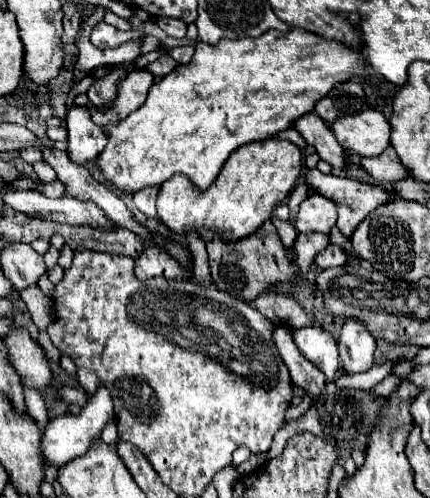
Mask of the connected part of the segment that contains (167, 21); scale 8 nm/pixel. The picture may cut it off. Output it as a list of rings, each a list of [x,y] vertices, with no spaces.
[[[157,18],[157,26],[173,38],[185,38],[187,24],[179,18]]]

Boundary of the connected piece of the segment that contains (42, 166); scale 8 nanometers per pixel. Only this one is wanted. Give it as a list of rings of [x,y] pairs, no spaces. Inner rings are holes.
[[[39,160],[37,164],[33,164],[33,168],[35,168],[35,172],[37,172],[37,176],[39,176],[39,180],[41,180],[43,184],[53,184],[53,182],[57,182],[57,172],[55,172],[47,162]]]

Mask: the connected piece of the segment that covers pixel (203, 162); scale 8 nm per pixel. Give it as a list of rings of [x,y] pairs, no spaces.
[[[291,28],[289,32],[279,32],[279,30],[269,30],[267,34],[259,36],[259,38],[237,38],[237,40],[229,40],[229,38],[223,38],[219,40],[219,44],[211,46],[211,44],[205,44],[205,42],[197,42],[195,44],[195,56],[189,64],[183,64],[183,66],[177,66],[171,74],[167,74],[161,82],[153,84],[149,88],[149,96],[145,100],[143,106],[139,106],[137,110],[133,110],[127,118],[119,120],[117,124],[107,124],[103,126],[103,130],[107,132],[107,148],[103,150],[103,154],[99,154],[99,158],[95,160],[97,162],[97,168],[101,170],[103,178],[107,182],[111,182],[119,194],[135,194],[139,192],[141,188],[147,188],[147,186],[161,186],[165,180],[173,178],[175,174],[183,174],[187,176],[187,180],[191,180],[191,184],[201,192],[201,190],[207,190],[207,186],[211,186],[219,174],[219,170],[223,168],[225,160],[231,156],[231,152],[235,152],[237,148],[245,146],[245,144],[251,144],[251,142],[257,142],[257,140],[267,140],[271,136],[275,136],[277,132],[289,128],[297,118],[301,118],[303,114],[311,112],[315,102],[319,98],[323,98],[335,84],[339,82],[345,82],[345,80],[351,80],[353,76],[365,76],[367,78],[367,72],[363,70],[363,66],[367,66],[359,54],[359,50],[353,50],[351,46],[343,46],[341,42],[335,42],[335,40],[325,40],[317,34],[311,34],[307,30],[301,30],[301,28]]]

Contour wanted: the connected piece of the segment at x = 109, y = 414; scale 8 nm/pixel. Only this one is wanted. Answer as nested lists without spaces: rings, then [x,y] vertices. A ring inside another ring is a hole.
[[[99,388],[89,404],[81,410],[79,416],[73,416],[73,414],[63,414],[63,416],[57,416],[53,418],[49,424],[47,424],[47,430],[45,430],[45,436],[41,438],[41,452],[43,452],[43,458],[47,464],[53,464],[53,466],[63,466],[71,460],[75,460],[77,456],[83,456],[87,452],[87,448],[91,448],[97,440],[101,440],[101,434],[105,430],[105,426],[115,420],[115,410],[113,410],[113,402],[111,402],[111,396],[109,396],[109,390],[105,388]]]

